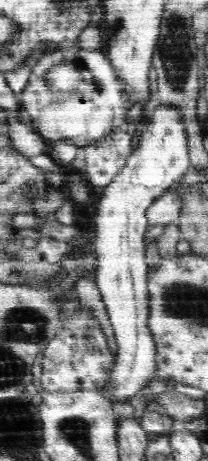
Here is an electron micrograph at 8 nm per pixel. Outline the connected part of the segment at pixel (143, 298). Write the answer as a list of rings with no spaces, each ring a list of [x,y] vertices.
[[[158,105],[149,123],[144,127],[141,137],[138,137],[137,147],[132,155],[127,159],[115,179],[103,190],[93,223],[92,241],[93,248],[98,253],[96,262],[95,281],[98,285],[101,298],[105,304],[111,327],[113,328],[116,345],[115,362],[109,372],[110,378],[103,387],[106,399],[112,401],[129,401],[136,392],[152,387],[150,382],[153,372],[156,370],[156,349],[152,333],[148,326],[150,293],[148,293],[147,274],[148,261],[146,260],[146,240],[145,234],[149,228],[146,211],[148,207],[164,193],[174,182],[180,179],[190,168],[188,137],[186,137],[186,125],[182,119],[182,111],[170,105]]]

